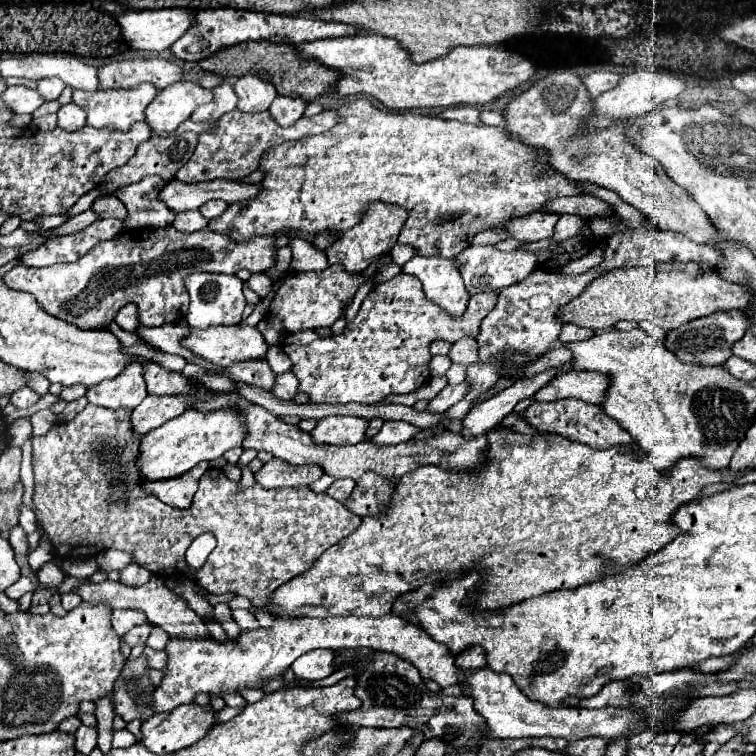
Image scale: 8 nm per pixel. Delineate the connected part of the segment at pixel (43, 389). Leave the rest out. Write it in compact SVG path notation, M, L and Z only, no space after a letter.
M32 372L32 380L28 382L28 386L30 388L34 388L40 396L44 396L44 394L48 394L48 388L50 388L50 382L42 376L42 374L36 374L36 372Z

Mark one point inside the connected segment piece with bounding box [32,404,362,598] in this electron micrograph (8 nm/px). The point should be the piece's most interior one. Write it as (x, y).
(265, 537)

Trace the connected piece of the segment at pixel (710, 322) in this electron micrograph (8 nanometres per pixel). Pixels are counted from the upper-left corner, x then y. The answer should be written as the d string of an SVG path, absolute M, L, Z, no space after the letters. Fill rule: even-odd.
M730 310L730 312L716 312L698 320L692 320L676 330L670 330L666 334L666 348L676 354L682 362L686 364L698 364L698 366L718 366L722 362L726 362L732 352L732 344L736 340L740 340L740 336L744 336L744 330L748 328L748 316L744 312L738 310Z

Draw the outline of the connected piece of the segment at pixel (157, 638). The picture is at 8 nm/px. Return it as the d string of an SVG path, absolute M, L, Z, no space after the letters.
M152 624L152 630L150 630L150 636L148 636L146 644L154 650L162 650L166 646L166 640L168 640L168 634L164 634L164 630L160 630L160 626Z

